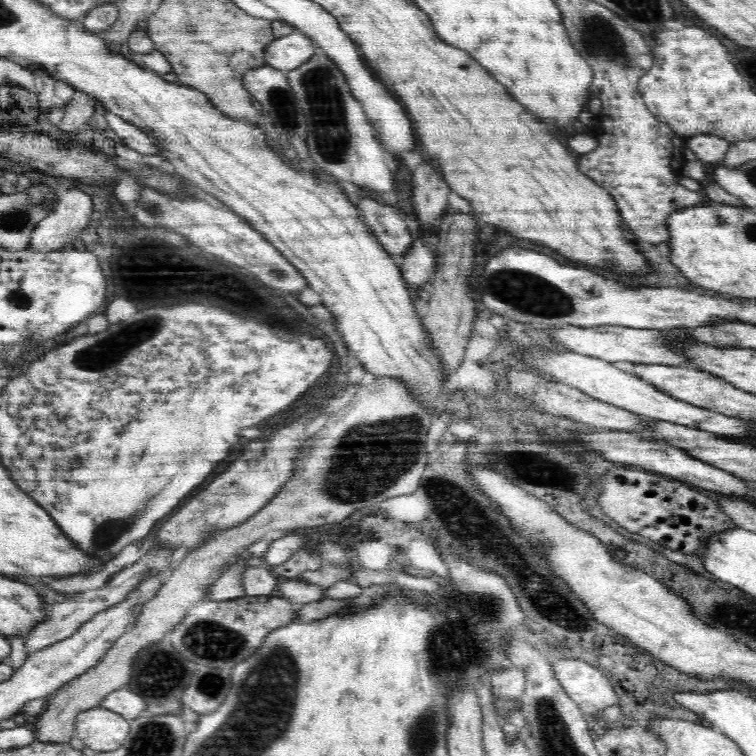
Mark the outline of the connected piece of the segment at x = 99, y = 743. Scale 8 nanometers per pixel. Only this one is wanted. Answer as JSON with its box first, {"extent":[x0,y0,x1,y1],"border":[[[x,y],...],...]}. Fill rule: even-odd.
{"extent":[74,705,129,753],"border":[[[98,705],[76,717],[74,736],[82,739],[87,748],[98,753],[113,751],[128,738],[128,724],[129,721],[122,715]]]}

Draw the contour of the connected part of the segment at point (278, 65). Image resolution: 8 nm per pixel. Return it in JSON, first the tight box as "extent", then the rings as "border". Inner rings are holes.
{"extent":[265,34,323,70],"border":[[[300,34],[275,39],[265,49],[265,65],[278,70],[294,70],[300,68],[323,50],[312,43],[308,37]]]}

